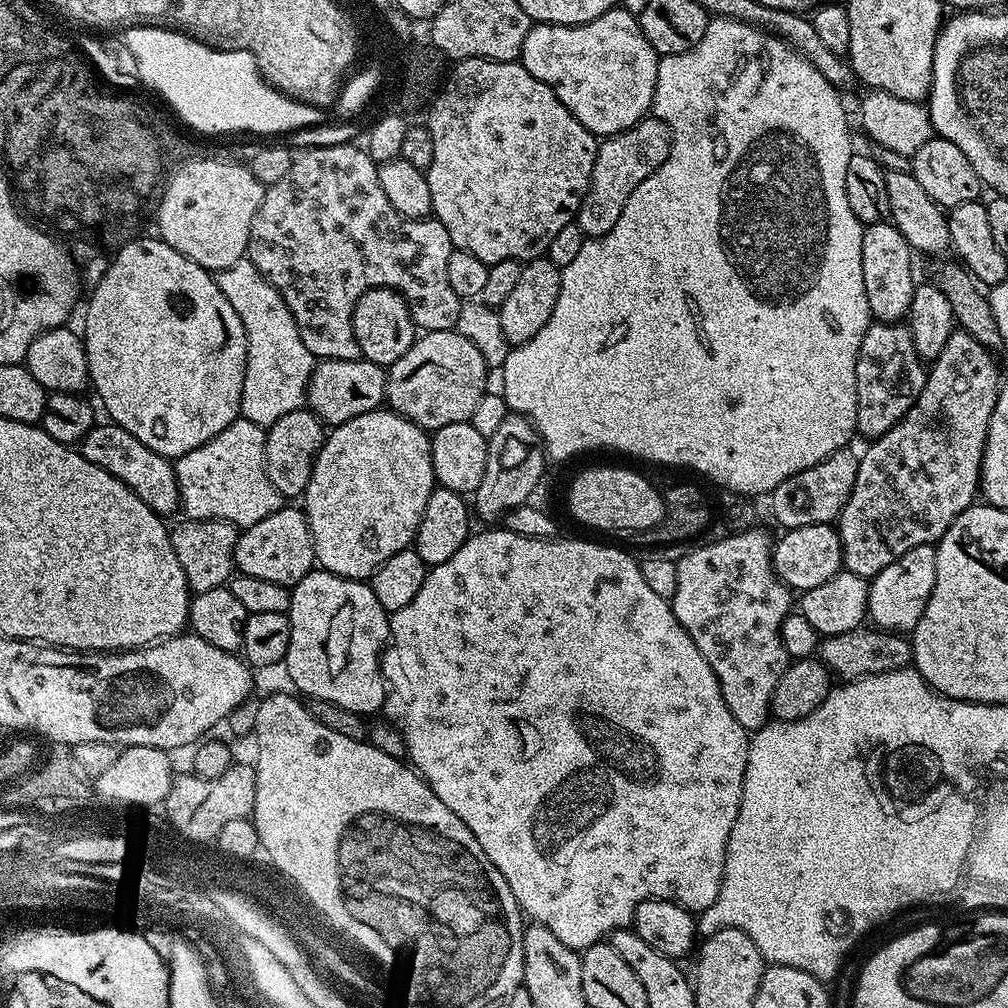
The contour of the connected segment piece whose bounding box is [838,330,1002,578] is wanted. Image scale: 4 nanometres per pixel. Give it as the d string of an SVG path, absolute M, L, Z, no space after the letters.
M952 331L950 338L946 338L946 346L943 348L942 354L938 354L938 358L931 361L930 367L927 369L928 377L922 386L922 394L918 394L912 409L890 431L875 437L869 443L872 445L865 452L862 452L858 466L858 478L854 478L854 490L838 517L838 531L844 551L843 567L847 571L865 578L877 576L879 572L886 570L886 566L890 566L890 562L902 558L902 554L906 554L906 550L914 550L914 546L922 546L923 544L935 545L946 534L946 530L952 525L954 518L958 518L958 514L962 514L966 509L972 507L977 499L980 486L980 464L984 461L984 443L988 437L990 414L994 414L994 402L1000 393L1002 379L1000 368L992 356L995 355L989 348L982 346L982 342L978 342L978 338L974 338L969 332Z

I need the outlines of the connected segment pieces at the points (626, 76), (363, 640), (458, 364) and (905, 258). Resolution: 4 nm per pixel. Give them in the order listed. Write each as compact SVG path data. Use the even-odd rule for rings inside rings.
M614 7L606 14L602 14L598 18L594 18L585 24L541 24L533 23L532 28L526 34L526 42L522 42L522 50L520 51L519 63L523 64L525 70L536 79L537 82L550 86L551 95L560 99L560 104L565 113L571 119L578 121L584 127L585 133L593 132L596 138L607 138L616 136L620 132L624 132L627 128L632 128L649 115L652 99L654 98L654 90L656 89L656 75L658 74L658 54L650 46L650 42L646 42L646 34L642 34L640 29L640 21L635 16L631 16L627 10L622 7Z
M313 570L306 574L306 578L291 585L290 591L292 601L286 613L290 622L290 646L283 667L288 668L288 676L292 679L293 686L297 688L295 691L305 692L305 697L314 700L334 702L334 706L346 706L346 710L359 712L365 718L379 713L384 707L386 695L380 661L390 639L388 631L390 616L384 611L382 602L374 598L371 583L342 578L333 572Z
M455 330L417 335L410 350L387 365L386 371L387 407L425 430L471 421L484 398L490 375L478 346Z
M891 222L869 224L862 234L862 286L866 286L866 302L872 311L873 321L881 324L895 324L903 321L910 311L910 302L914 298L914 290L918 283L912 277L912 256L914 250L906 242L896 225Z

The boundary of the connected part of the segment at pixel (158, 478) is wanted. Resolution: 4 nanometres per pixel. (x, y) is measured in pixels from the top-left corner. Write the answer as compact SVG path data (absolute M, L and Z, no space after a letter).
M111 422L96 423L80 440L78 451L82 454L82 458L86 458L86 462L94 462L94 466L102 466L102 470L114 474L114 478L130 486L130 490L134 490L134 494L138 494L138 498L142 498L142 502L150 506L150 510L169 514L168 512L180 508L180 491L173 461L150 450L150 446L138 442L138 438L122 430L122 426Z

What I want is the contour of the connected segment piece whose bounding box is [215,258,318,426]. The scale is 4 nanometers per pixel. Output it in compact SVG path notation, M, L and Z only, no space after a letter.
M250 259L234 262L234 266L224 268L215 273L216 285L222 294L226 294L226 302L234 306L238 318L242 318L242 326L246 330L246 370L244 371L244 385L240 399L240 416L243 419L261 426L271 426L282 418L282 414L290 414L294 410L305 407L308 394L308 379L312 376L312 369L318 360L306 350L306 342L302 342L302 334L278 290L269 280L260 275L260 271Z

